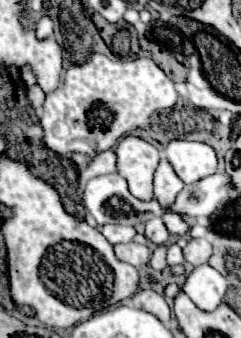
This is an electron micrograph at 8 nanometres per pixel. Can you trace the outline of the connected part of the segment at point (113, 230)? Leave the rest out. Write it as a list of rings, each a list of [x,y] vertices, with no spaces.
[[[103,225],[101,233],[105,235],[105,239],[115,245],[115,243],[129,243],[133,241],[135,229],[131,225]]]

